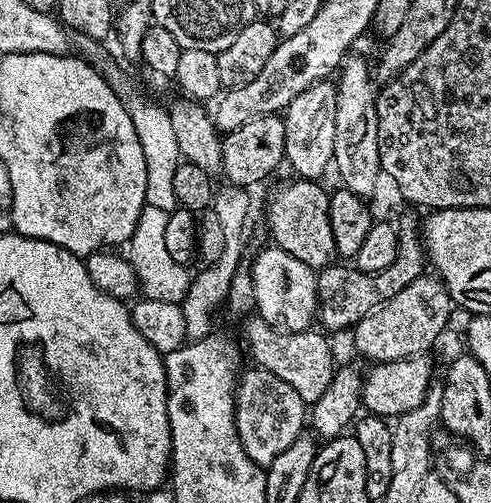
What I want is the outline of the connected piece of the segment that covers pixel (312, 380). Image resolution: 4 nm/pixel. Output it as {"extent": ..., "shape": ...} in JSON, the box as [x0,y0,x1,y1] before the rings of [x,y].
{"extent":[244,319,335,403],"shape":[[[249,319],[245,325],[244,348],[253,356],[252,364],[259,369],[266,369],[275,374],[283,383],[291,383],[295,391],[307,403],[319,399],[327,391],[333,381],[335,364],[333,365],[333,349],[324,332],[306,331],[304,333],[287,333],[271,328],[268,323],[260,319]]]}

